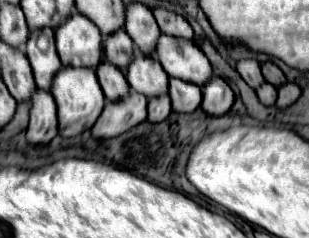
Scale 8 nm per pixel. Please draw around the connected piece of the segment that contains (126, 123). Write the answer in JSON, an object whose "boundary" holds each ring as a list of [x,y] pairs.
{"boundary":[[[130,92],[130,96],[126,96],[124,100],[106,102],[102,116],[98,118],[98,122],[90,132],[98,140],[108,140],[128,132],[130,128],[138,126],[144,120],[146,120],[146,96]]]}

